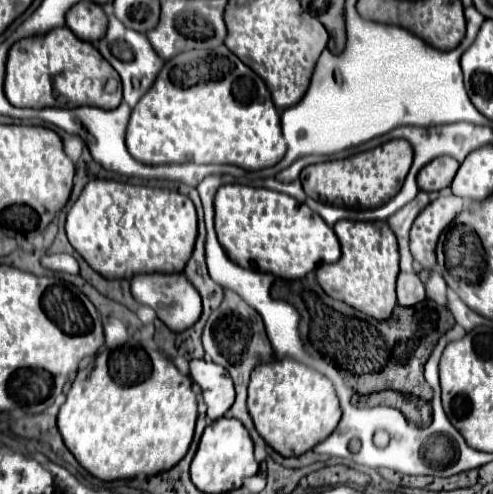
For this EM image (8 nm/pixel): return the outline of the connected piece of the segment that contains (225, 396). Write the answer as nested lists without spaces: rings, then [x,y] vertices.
[[[192,359],[190,377],[200,385],[204,403],[208,405],[208,417],[220,419],[234,403],[234,385],[228,371],[212,361]]]

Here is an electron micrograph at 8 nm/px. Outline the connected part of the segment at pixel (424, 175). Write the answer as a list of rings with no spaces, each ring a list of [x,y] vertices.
[[[436,157],[424,169],[420,169],[416,181],[422,191],[440,191],[448,187],[458,171],[460,163],[452,157]]]

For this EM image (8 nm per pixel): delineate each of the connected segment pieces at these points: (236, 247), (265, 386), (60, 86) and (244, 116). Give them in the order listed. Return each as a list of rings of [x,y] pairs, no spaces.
[[[224,185],[216,199],[218,241],[236,265],[244,269],[272,273],[282,279],[302,279],[324,263],[340,259],[338,237],[308,205],[298,203],[286,193],[248,185]]]
[[[294,359],[258,365],[248,385],[248,411],[260,437],[282,457],[298,457],[324,441],[340,423],[342,409],[334,385],[316,369]]]
[[[68,27],[52,29],[46,35],[36,35],[22,39],[12,45],[6,65],[6,83],[4,91],[8,101],[14,107],[82,107],[92,105],[100,109],[116,109],[122,103],[122,81],[112,65],[100,55],[100,51],[88,43],[78,39]]]
[[[224,45],[216,49],[186,51],[164,63],[154,85],[132,111],[126,131],[126,147],[134,159],[148,165],[192,161],[238,165],[246,171],[272,167],[286,153],[286,141],[280,131],[280,113],[270,99],[266,83]]]

